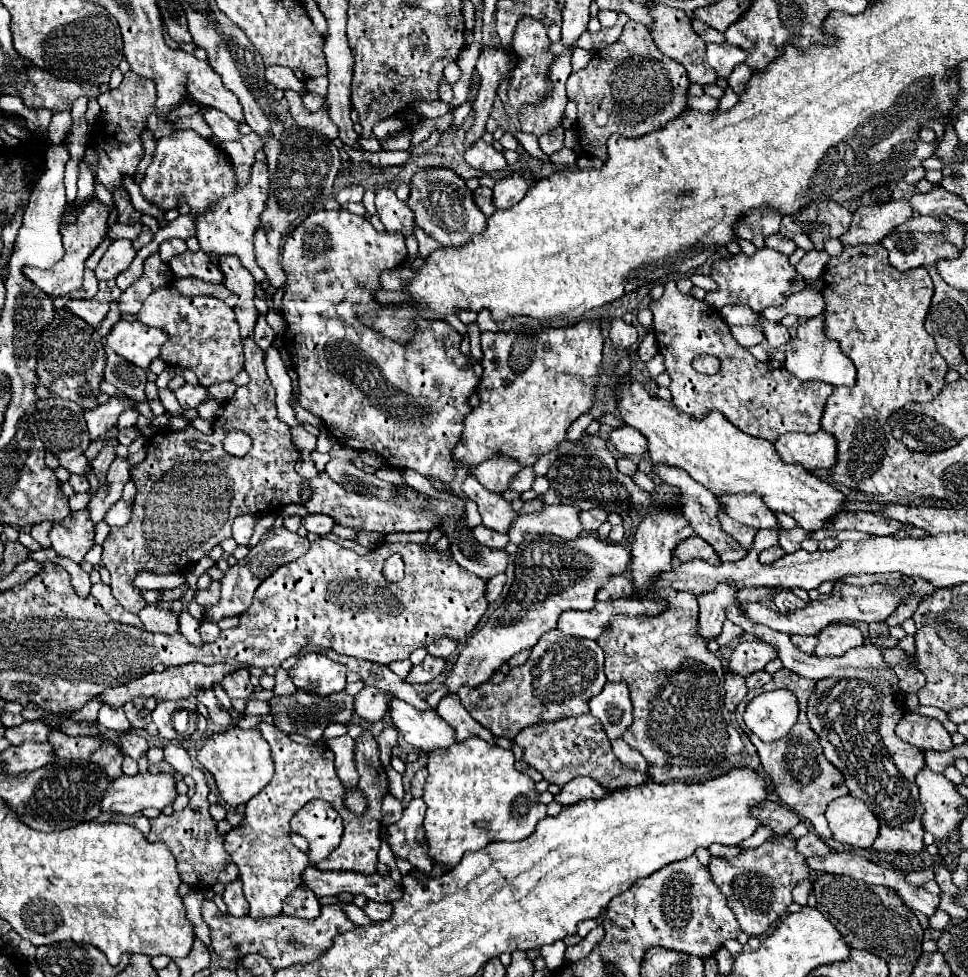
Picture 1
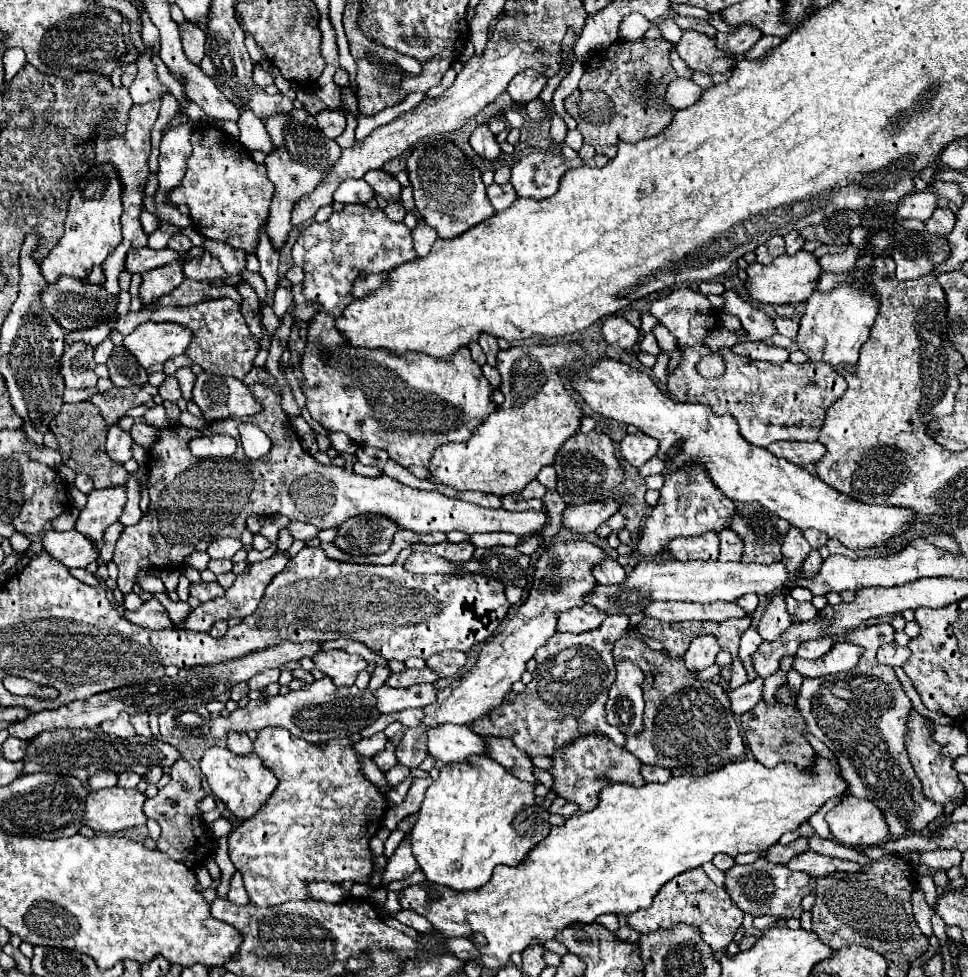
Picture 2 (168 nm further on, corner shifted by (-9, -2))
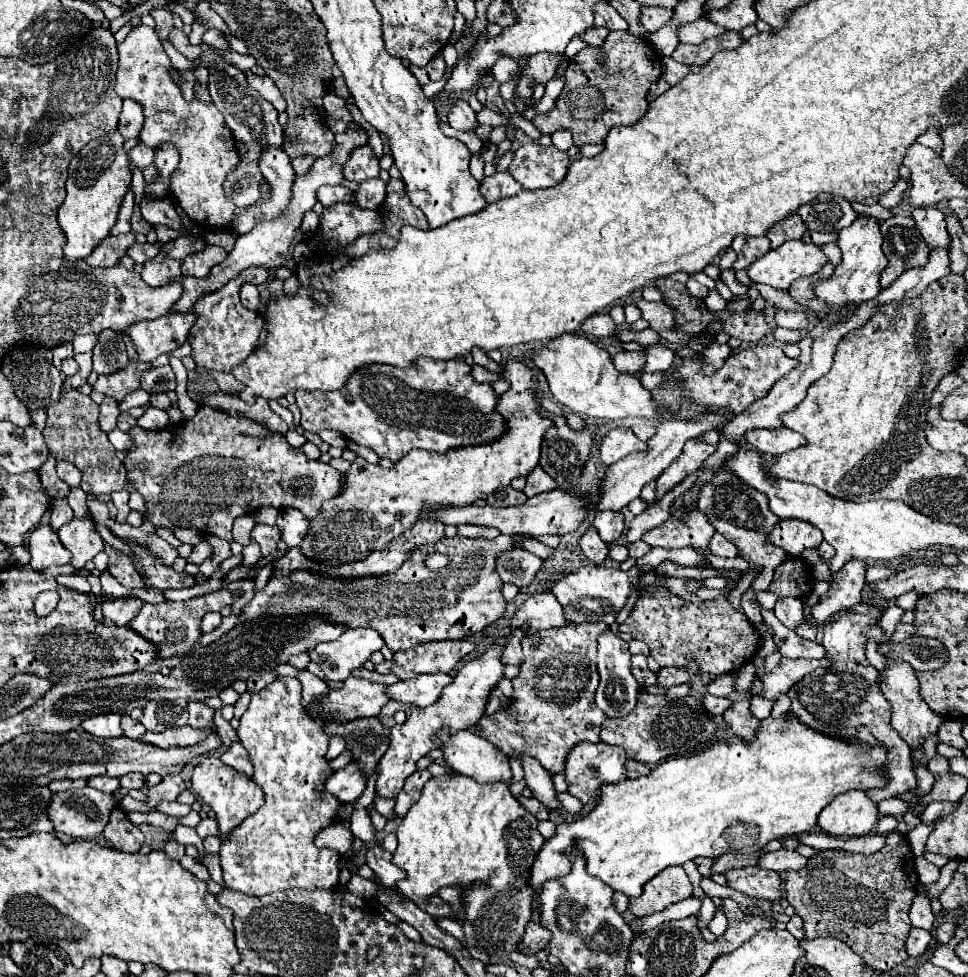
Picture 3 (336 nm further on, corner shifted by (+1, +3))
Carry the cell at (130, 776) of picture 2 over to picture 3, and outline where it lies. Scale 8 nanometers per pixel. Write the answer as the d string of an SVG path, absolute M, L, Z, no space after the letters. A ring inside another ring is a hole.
M89 777L87 779L87 785L89 787L95 787L95 789L101 789L105 793L115 793L119 789L119 781L113 779L113 777Z

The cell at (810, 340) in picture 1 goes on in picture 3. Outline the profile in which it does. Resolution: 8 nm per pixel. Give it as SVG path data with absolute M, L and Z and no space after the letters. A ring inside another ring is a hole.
M857 217L849 227L839 231L837 245L843 251L841 265L835 269L835 273L829 279L815 283L815 295L827 301L829 305L833 305L833 311L843 309L847 305L859 305L879 295L881 291L879 275L887 265L887 259L881 251L883 237L879 231L879 221L875 217Z

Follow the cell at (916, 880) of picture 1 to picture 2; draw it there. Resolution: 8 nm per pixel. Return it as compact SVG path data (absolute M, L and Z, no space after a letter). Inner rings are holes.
M915 884L915 890L913 890L913 894L911 894L911 902L913 902L915 920L917 920L919 928L921 928L921 932L923 932L925 936L931 936L931 934L933 934L933 930L931 930L931 916L933 916L933 910L931 910L931 906L927 904L925 892L921 890L919 884Z

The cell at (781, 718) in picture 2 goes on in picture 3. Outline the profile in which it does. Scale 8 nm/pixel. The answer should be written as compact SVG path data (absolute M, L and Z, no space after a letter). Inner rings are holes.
M741 699L735 701L723 715L725 723L733 729L735 735L739 735L741 739L753 739L755 731L759 727L759 719L755 719L749 713L749 699Z

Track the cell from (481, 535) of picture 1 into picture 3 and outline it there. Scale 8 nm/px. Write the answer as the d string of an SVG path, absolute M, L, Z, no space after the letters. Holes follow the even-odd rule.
M459 525L459 535L463 537L497 537L499 531L495 527L483 527L483 525Z

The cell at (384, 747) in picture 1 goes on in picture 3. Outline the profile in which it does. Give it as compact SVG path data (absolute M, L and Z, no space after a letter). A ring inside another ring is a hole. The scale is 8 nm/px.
M349 763L341 771L332 774L325 782L325 790L341 803L353 803L365 791L365 779L355 763Z

